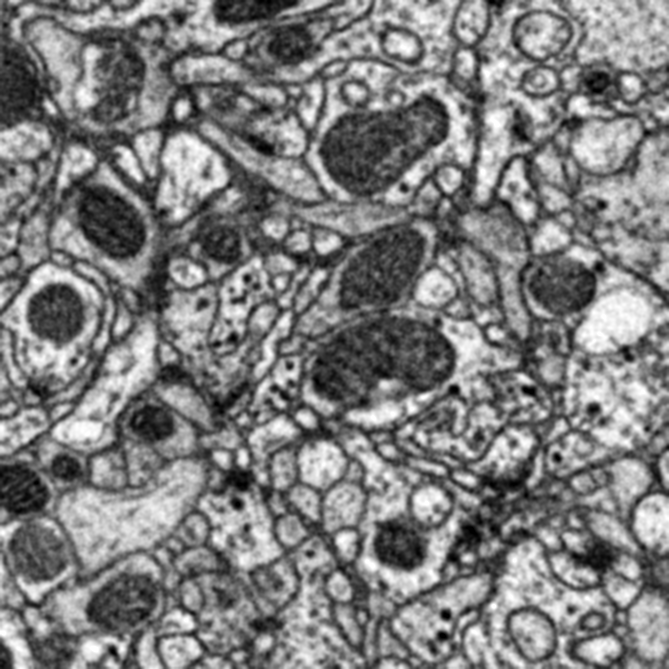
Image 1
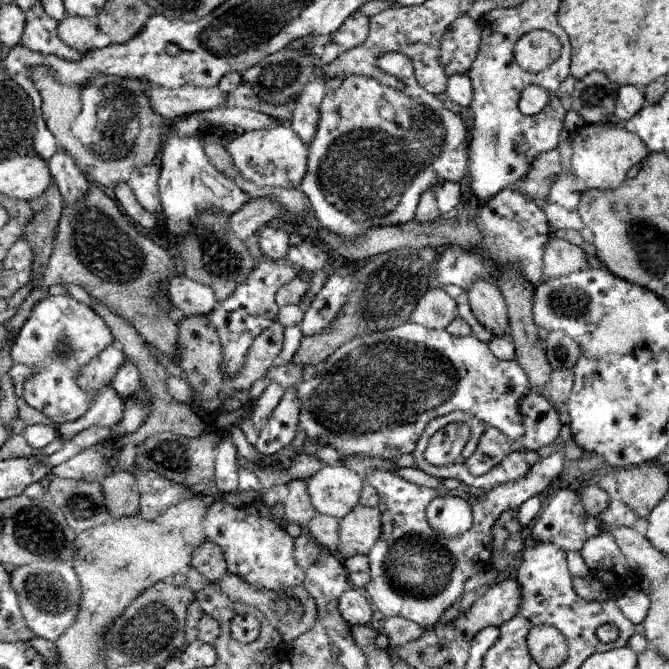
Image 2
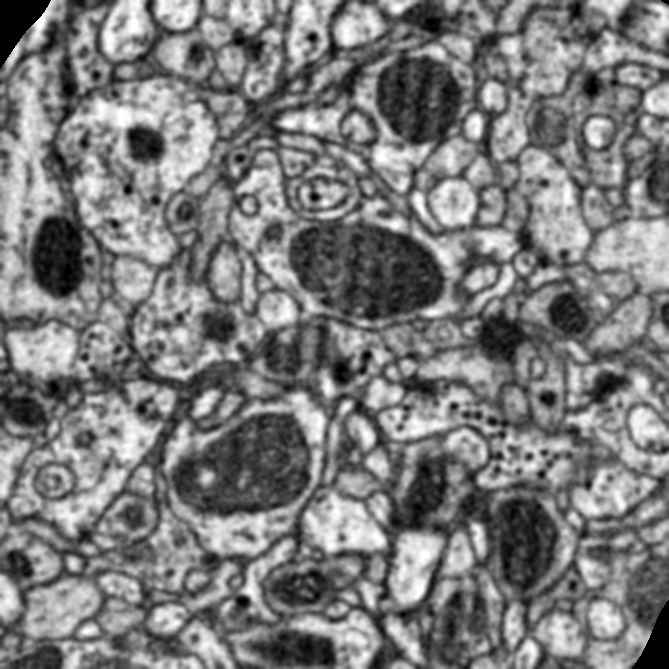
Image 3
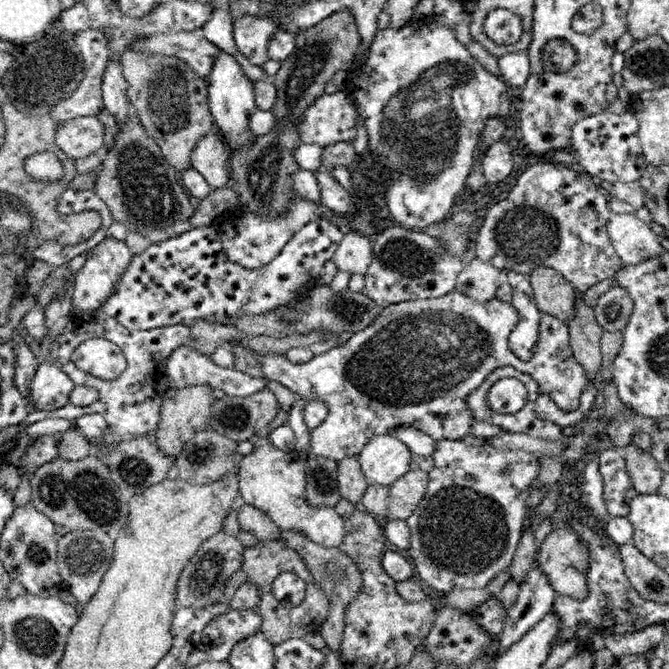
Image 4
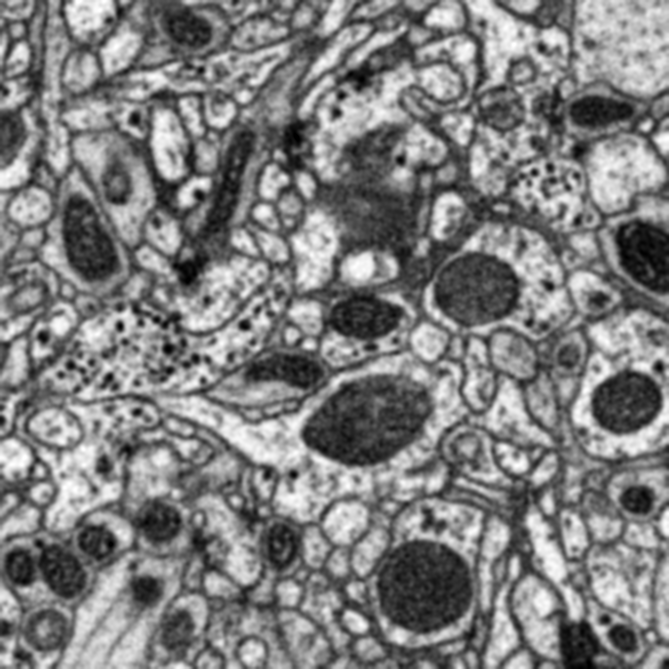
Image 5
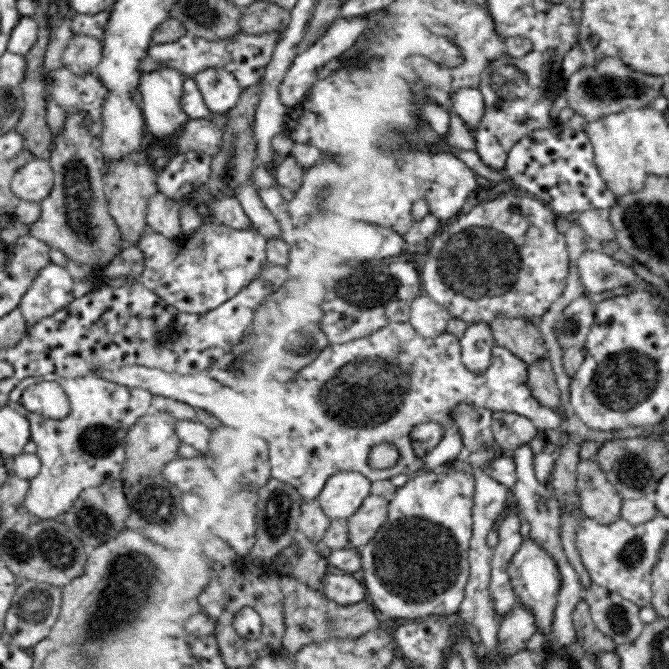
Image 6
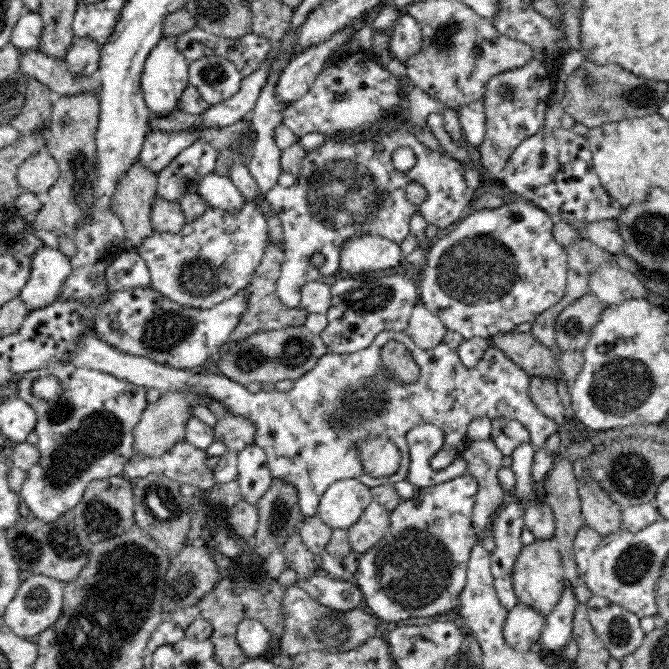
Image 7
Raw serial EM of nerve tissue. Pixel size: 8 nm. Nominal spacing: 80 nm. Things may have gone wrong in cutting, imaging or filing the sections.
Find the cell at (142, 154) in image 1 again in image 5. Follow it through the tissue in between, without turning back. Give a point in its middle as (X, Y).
(164, 231)

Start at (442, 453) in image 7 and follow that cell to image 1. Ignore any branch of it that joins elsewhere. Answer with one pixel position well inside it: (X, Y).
(375, 373)

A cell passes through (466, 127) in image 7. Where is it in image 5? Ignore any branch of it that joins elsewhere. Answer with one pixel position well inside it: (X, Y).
(459, 127)

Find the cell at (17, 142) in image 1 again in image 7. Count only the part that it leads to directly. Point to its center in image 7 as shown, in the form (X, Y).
(39, 174)

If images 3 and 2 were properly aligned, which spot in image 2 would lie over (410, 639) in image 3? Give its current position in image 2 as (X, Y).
(149, 95)

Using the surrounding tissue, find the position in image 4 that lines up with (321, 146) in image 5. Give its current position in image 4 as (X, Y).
(378, 86)

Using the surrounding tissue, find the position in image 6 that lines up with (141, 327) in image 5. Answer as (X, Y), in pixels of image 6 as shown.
(137, 305)

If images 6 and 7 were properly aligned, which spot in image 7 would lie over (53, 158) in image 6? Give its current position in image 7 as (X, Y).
(55, 151)

